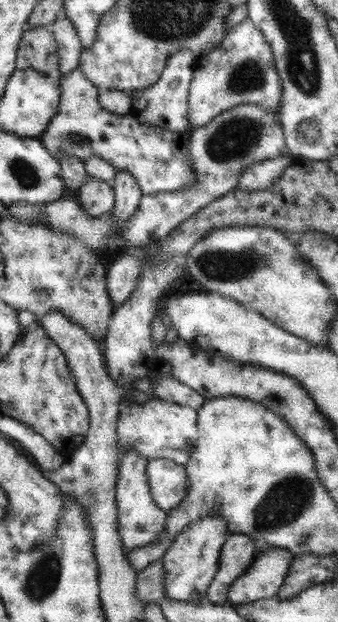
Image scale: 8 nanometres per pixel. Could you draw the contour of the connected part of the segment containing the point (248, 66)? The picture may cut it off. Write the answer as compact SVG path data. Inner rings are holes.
M246 17L224 35L216 48L197 57L189 86L189 124L192 128L200 128L222 115L222 112L242 104L256 104L277 114L280 112L281 96L281 81L271 46L262 32Z

